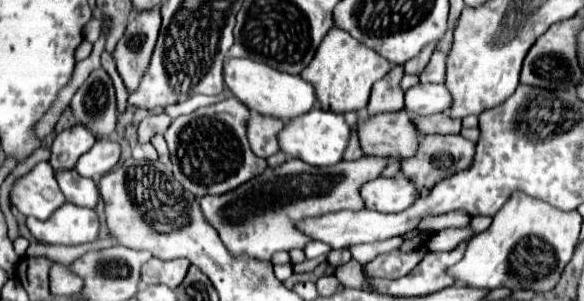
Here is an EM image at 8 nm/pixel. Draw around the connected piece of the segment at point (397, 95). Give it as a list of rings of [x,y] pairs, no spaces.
[[[393,66],[379,82],[371,88],[371,98],[367,104],[367,114],[379,114],[389,110],[403,110],[403,90],[401,90],[403,66]]]

